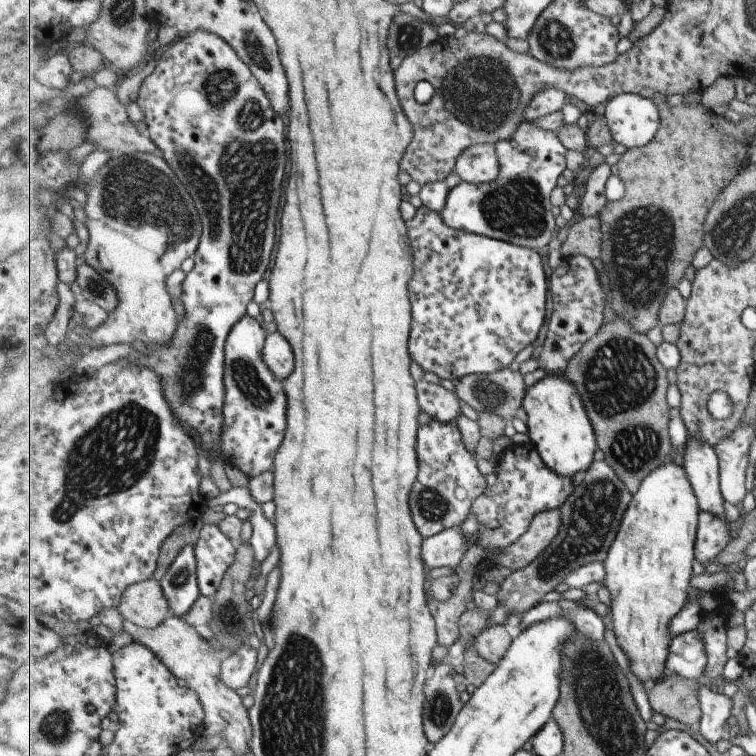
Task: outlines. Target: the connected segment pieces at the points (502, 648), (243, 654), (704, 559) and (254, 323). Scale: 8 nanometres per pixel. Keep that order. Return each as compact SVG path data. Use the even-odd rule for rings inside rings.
M495 624L483 629L476 637L473 648L489 662L498 665L513 644L514 631L509 627Z
M243 639L243 646L232 652L221 661L221 680L231 690L242 690L247 688L249 680L253 678L255 670L259 668L259 654L257 650Z
M709 512L700 514L695 556L698 565L705 566L717 560L729 546L734 530L725 518L713 516Z
M246 315L231 330L226 342L225 386L227 394L223 414L223 452L225 463L233 464L250 479L274 470L281 442L287 430L287 393L264 358L267 334L259 317Z

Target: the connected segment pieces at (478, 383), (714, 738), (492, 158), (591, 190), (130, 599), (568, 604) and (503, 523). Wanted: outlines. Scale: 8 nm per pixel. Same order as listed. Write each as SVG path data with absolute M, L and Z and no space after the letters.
M509 368L489 374L474 374L454 381L455 393L477 413L490 412L502 416L509 423L512 418L522 416L522 407L528 386L523 382L524 374Z
M703 683L703 688L697 690L702 707L702 717L697 724L702 736L711 746L717 746L725 736L723 726L729 722L733 702L723 692L715 690L712 684Z
M475 144L463 150L456 162L456 173L461 180L475 184L493 182L499 178L499 160L494 144Z
M603 162L591 170L584 186L584 194L579 199L579 217L598 216L609 202L605 196L605 184L611 176L611 166Z
M154 579L131 584L116 609L124 620L148 629L159 626L172 612L161 582Z
M560 599L556 602L542 602L537 604L524 614L518 631L524 631L526 628L531 628L537 622L547 620L548 618L559 618L559 616L567 616L578 631L597 642L605 642L605 634L607 634L607 626L601 620L595 610L589 608L582 600L567 600Z
M533 442L514 446L510 450L504 450L500 455L499 462L496 483L493 486L489 486L487 490L485 489L483 496L479 496L475 500L473 508L471 508L471 513L475 514L478 524L481 525L478 530L479 536L481 536L479 545L485 550L489 550L489 552L509 548L513 542L517 542L523 534L529 532L531 523L538 514L545 512L545 510L551 510L551 508L562 507L575 494L575 486L573 486L571 478L561 476L555 470L551 470L543 462L543 458L541 458Z

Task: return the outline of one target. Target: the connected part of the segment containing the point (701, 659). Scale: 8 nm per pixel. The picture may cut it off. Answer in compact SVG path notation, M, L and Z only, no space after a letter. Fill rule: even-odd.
M699 628L679 634L671 642L667 660L668 674L679 674L691 680L703 680L708 658L705 640Z

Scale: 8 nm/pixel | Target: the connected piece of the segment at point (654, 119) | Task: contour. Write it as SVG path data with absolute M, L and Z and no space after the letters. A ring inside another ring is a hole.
M637 93L620 94L601 110L614 143L626 148L641 148L658 136L662 125L659 104Z

